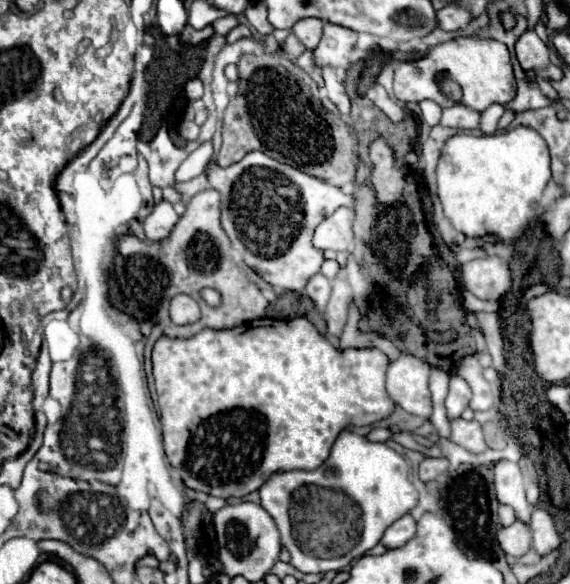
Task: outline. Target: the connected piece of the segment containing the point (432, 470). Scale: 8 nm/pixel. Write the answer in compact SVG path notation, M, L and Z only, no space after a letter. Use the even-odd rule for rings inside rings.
M426 457L422 463L420 463L420 479L424 483L428 481L434 481L438 475L442 475L444 471L448 469L448 461L444 457L438 457L438 459L432 459L432 457Z

